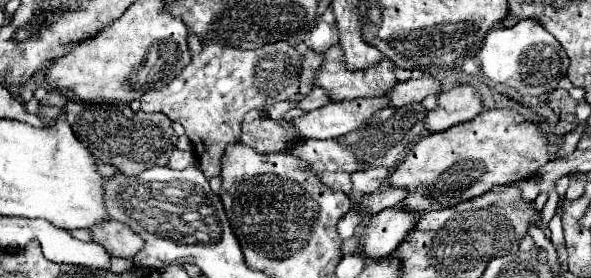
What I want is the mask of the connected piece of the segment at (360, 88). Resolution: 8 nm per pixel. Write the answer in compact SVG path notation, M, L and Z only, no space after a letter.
M333 45L331 49L325 51L323 65L319 67L319 73L315 75L313 81L315 87L321 87L327 91L331 101L345 101L345 99L365 99L365 97L383 97L393 85L395 85L395 75L393 75L393 63L389 59L383 59L379 65L373 69L365 71L347 71L345 61L343 61L343 51L339 45Z

